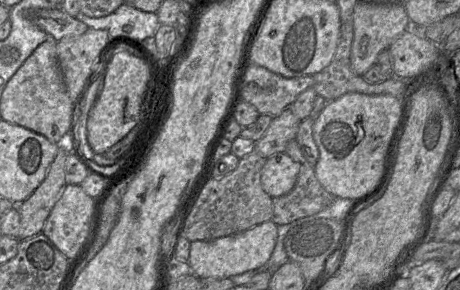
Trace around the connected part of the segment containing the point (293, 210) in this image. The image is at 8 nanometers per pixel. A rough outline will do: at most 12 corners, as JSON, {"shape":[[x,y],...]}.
{"shape":[[296,139],[285,153],[298,165],[289,193],[272,198],[271,220],[291,224],[335,200]]}

